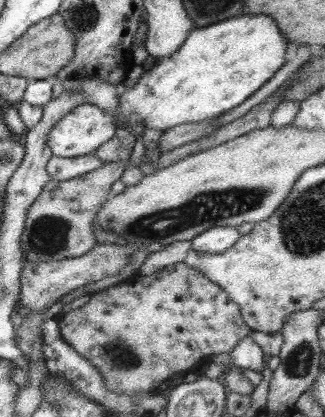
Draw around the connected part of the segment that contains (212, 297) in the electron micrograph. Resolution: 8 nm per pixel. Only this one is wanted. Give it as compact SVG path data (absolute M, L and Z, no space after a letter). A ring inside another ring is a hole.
M183 262L174 263L173 265L165 266L163 269L150 274L150 276L140 277L137 276L132 282L118 282L107 288L99 290L90 295L89 301L84 305L76 308L76 310L70 310L67 314L64 314L60 318L56 318L57 328L59 329L60 336L64 339L64 342L68 343L76 354L82 356L83 359L88 362L100 373L102 381L104 381L104 387L106 391L116 391L116 393L126 393L128 396L134 396L136 392L161 392L165 388L170 386L170 382L174 378L180 378L188 375L192 366L195 366L200 358L204 356L210 356L210 354L222 354L222 352L230 352L236 343L242 338L246 337L250 332L247 325L243 322L240 315L240 310L236 303L232 302L217 284L210 282L206 276L202 275L198 269L189 267Z

